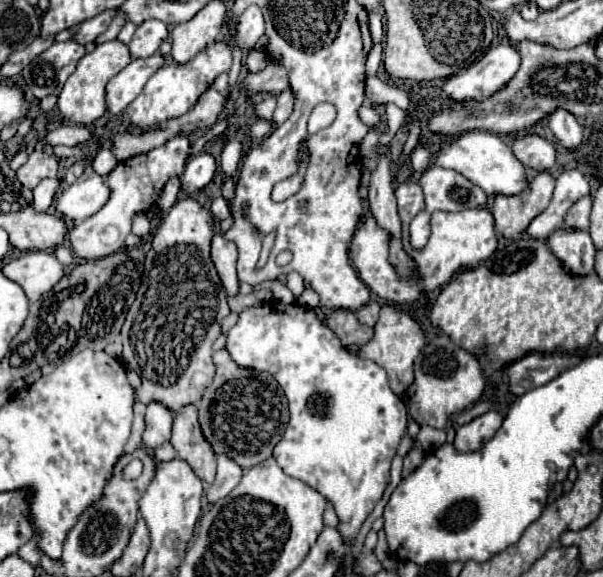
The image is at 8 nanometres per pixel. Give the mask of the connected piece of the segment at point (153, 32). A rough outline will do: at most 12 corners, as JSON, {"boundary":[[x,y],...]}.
{"boundary":[[144,21],[130,41],[132,59],[152,57],[168,37],[166,23]]}

